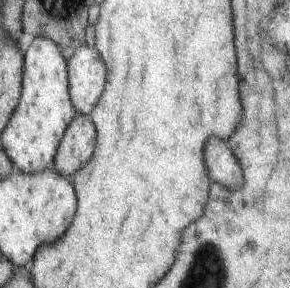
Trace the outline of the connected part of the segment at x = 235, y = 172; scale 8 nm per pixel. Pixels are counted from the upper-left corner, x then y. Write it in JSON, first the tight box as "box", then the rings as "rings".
{"box":[204,136,243,188],"rings":[[[210,136],[206,140],[204,150],[205,166],[211,181],[218,182],[226,188],[242,188],[243,171],[238,158],[222,138]]]}

